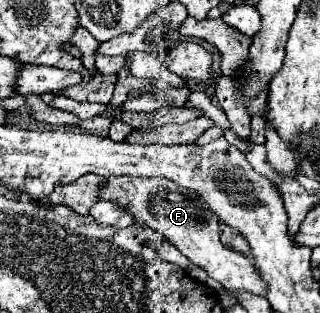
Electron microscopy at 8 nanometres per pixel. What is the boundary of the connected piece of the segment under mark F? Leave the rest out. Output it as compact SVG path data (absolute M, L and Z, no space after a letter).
M109 177L105 185L99 187L99 199L111 201L121 209L127 209L127 213L133 215L135 225L151 227L157 233L161 233L163 239L167 237L185 257L189 257L195 265L205 269L207 275L217 279L223 287L231 291L249 291L261 297L267 295L267 285L261 281L251 259L233 249L229 257L229 249L219 241L221 223L215 217L215 213L207 207L207 203L199 199L197 193L181 189L167 179Z

